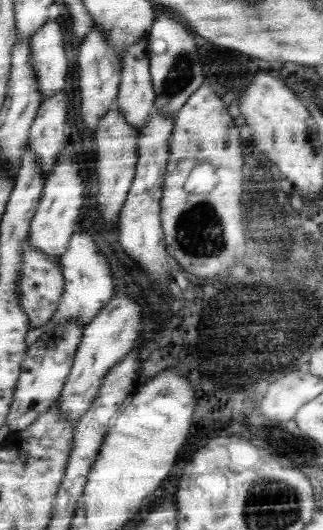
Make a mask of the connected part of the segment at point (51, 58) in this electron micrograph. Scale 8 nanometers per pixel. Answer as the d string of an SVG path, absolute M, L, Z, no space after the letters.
M50 19L33 39L33 65L43 90L43 102L59 95L67 85L69 57L65 47L65 31L59 19Z

